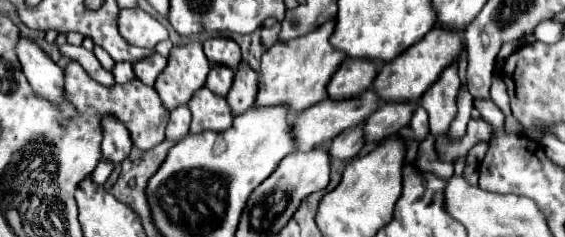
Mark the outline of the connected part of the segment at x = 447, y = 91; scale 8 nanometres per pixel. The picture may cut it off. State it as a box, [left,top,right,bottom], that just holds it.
[421,64,461,136]

